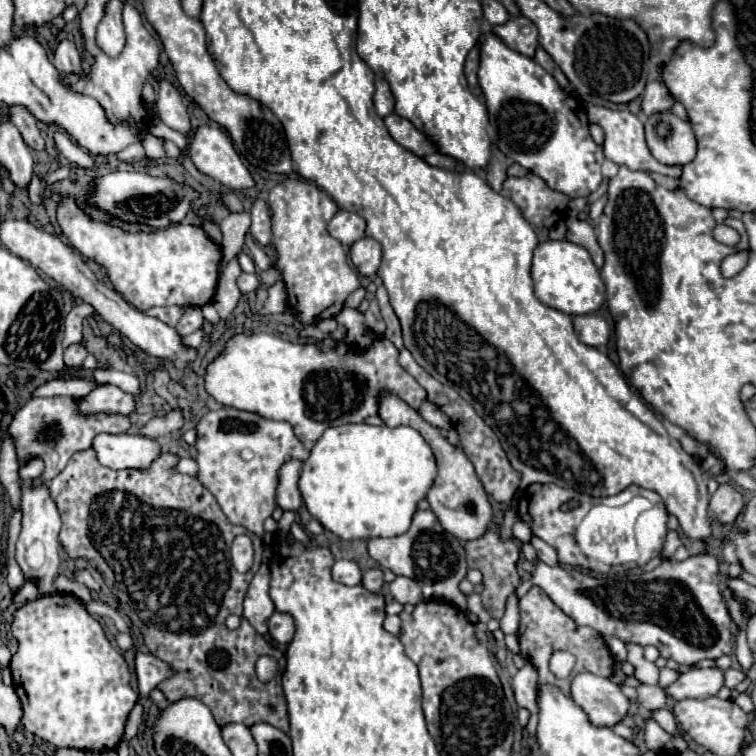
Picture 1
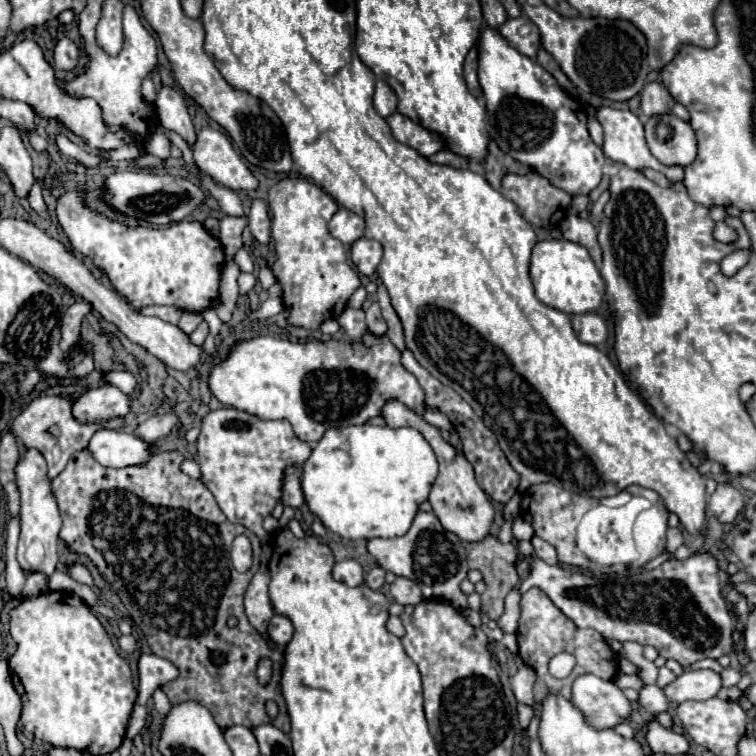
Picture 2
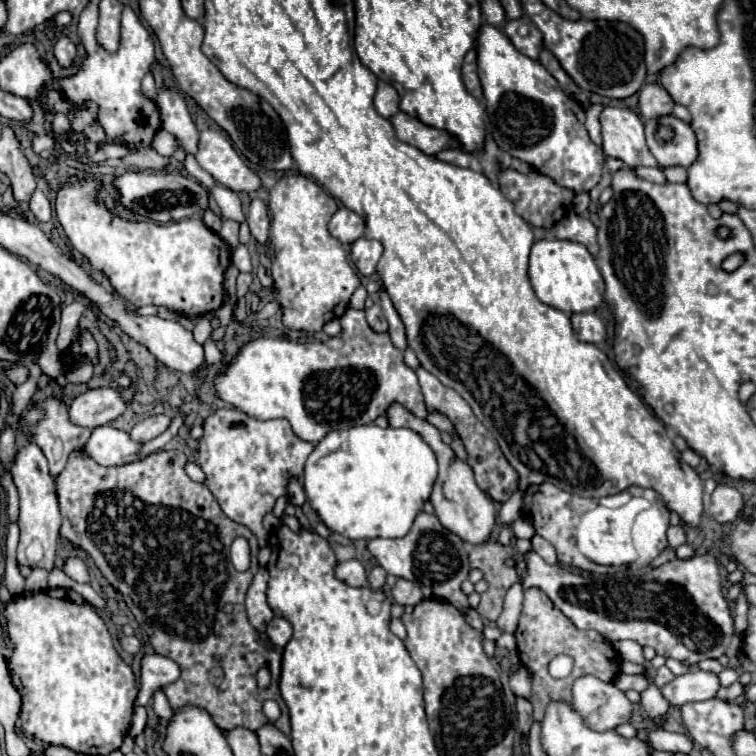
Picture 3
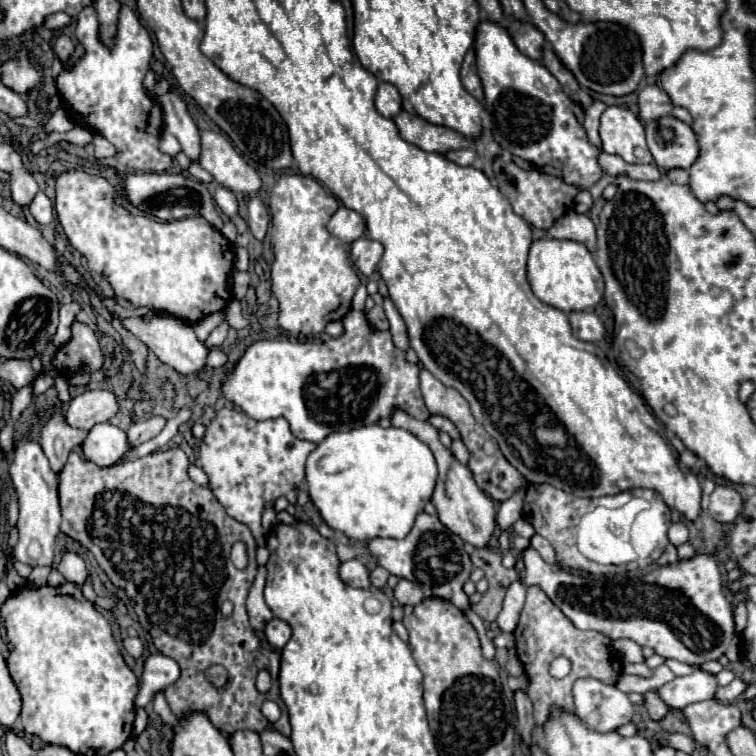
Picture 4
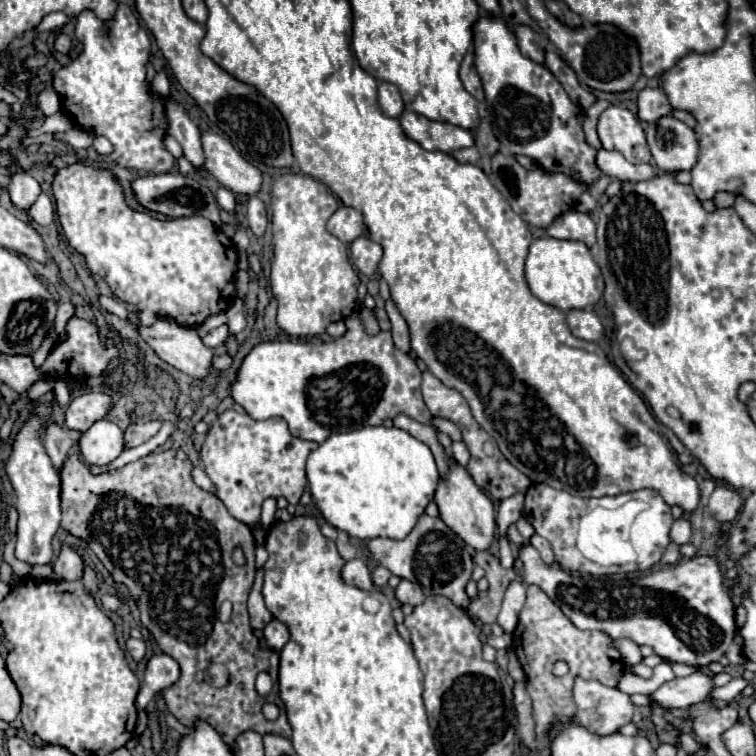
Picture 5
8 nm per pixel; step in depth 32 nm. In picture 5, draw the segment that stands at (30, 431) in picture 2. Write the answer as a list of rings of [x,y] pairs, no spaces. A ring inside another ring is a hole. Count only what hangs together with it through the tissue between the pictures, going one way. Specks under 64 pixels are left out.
[[[48,424],[44,430],[44,446],[48,456],[52,458],[52,464],[60,468],[68,456],[68,450],[72,444],[76,444],[80,438],[80,432],[72,432],[58,424]]]

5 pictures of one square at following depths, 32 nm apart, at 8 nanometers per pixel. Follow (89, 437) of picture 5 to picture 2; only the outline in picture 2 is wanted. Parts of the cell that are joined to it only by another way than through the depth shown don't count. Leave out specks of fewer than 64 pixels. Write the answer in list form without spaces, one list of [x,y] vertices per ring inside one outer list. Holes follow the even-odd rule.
[[[110,428],[96,430],[96,434],[90,438],[88,452],[96,458],[96,462],[110,468],[144,464],[154,454],[148,450],[148,444],[144,440]]]

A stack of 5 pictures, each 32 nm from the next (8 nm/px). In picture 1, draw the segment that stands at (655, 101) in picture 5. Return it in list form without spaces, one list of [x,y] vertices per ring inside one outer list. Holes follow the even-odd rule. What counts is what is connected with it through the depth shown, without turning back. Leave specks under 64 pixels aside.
[[[654,80],[646,84],[642,92],[642,110],[646,116],[656,114],[656,112],[668,112],[672,106],[674,106],[674,98],[664,86],[664,82]]]

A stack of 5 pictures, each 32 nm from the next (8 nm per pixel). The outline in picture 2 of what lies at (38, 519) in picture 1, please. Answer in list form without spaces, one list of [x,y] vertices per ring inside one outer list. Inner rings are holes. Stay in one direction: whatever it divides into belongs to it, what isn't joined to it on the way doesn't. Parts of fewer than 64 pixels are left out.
[[[26,448],[20,454],[14,474],[20,490],[20,528],[22,528],[20,542],[18,542],[18,562],[24,570],[32,570],[32,572],[40,570],[50,576],[56,570],[56,562],[58,562],[58,532],[60,532],[62,520],[60,520],[54,492],[50,488],[44,456],[36,452],[36,448]],[[28,548],[38,548],[38,550],[28,552]]]

